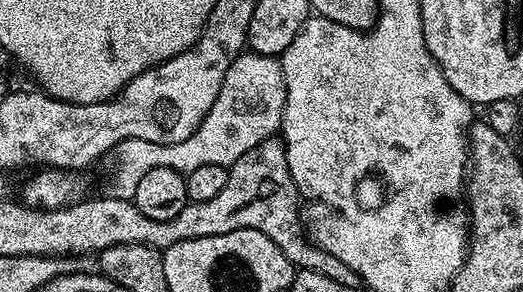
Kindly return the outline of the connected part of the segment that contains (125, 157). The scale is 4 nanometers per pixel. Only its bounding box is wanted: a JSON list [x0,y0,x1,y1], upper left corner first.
[111,50,285,200]

